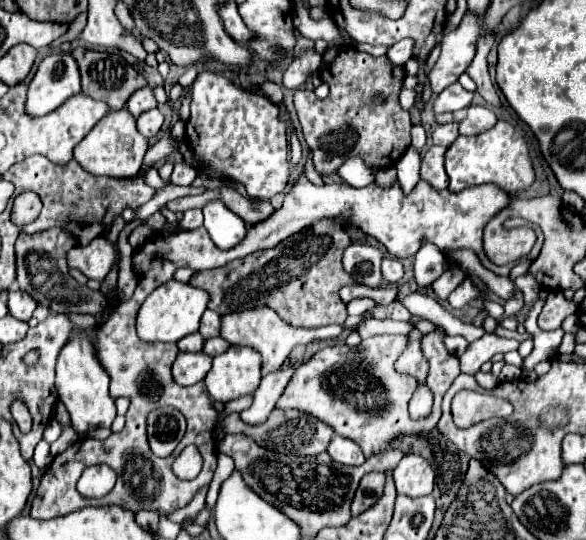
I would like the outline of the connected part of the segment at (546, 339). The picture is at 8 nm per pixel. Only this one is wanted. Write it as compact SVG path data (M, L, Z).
M540 289L536 303L530 307L530 311L528 311L528 315L526 315L526 321L524 321L524 327L526 327L526 331L532 335L534 344L532 353L524 358L522 368L524 372L533 370L536 363L540 363L540 361L544 361L544 359L550 359L552 349L556 349L556 347L560 345L562 335L564 335L562 329L556 329L556 331L542 331L542 329L538 329L538 325L536 325L538 313L542 311L542 303L544 303L546 297L548 297L548 293L546 293L544 289Z

